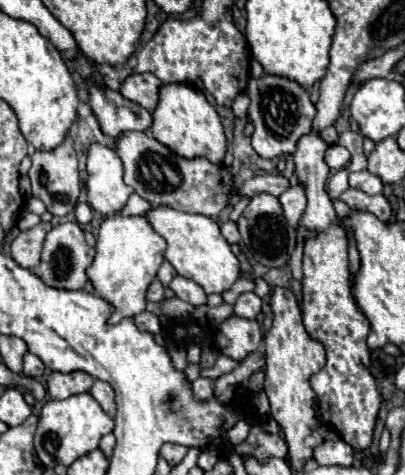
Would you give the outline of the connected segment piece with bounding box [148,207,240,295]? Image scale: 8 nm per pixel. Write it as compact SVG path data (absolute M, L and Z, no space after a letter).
M156 207L156 209L150 209L148 221L154 227L154 231L166 239L168 249L164 257L172 263L176 273L196 281L206 291L206 295L210 293L222 295L234 285L236 279L240 279L240 261L232 253L230 243L222 237L220 227L214 219L206 215L176 211L170 207Z

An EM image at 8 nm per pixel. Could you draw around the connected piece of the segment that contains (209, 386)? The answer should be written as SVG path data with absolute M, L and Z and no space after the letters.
M198 377L198 379L192 383L192 389L194 389L194 395L204 401L204 399L208 399L208 397L214 393L214 379Z

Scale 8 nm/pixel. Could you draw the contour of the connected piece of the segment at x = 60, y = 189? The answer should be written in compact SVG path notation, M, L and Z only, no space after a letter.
M66 137L66 141L52 151L36 151L32 155L32 167L28 171L28 177L32 183L32 195L44 201L48 213L52 213L54 217L62 217L74 211L80 193L80 177L78 177L78 159L72 147L72 137Z

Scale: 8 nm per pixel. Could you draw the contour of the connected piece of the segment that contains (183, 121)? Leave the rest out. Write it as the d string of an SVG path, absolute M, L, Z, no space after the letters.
M170 83L160 89L160 101L156 111L152 113L152 135L164 143L170 151L184 159L204 157L210 163L222 163L226 155L226 135L220 123L216 109L206 101L204 93L198 93L192 85L184 83Z

